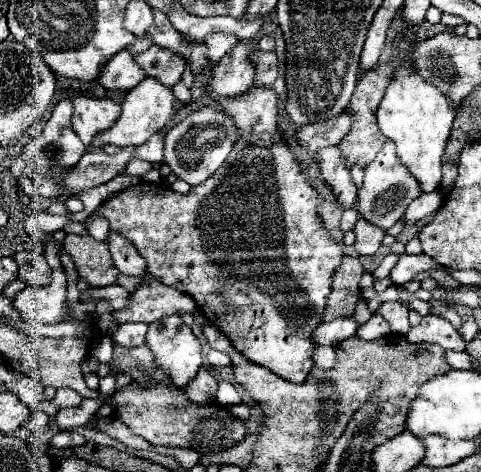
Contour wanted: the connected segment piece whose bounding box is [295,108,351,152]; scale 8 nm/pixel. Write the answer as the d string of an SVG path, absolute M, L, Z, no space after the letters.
M345 108L335 120L325 120L323 124L307 124L295 136L311 152L317 152L325 146L341 142L341 138L351 130L351 110Z

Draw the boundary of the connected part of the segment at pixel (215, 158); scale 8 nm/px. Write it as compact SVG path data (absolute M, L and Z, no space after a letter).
M205 106L191 112L179 124L175 124L165 136L165 164L173 174L191 186L205 182L227 158L235 140L239 140L239 128L223 110Z

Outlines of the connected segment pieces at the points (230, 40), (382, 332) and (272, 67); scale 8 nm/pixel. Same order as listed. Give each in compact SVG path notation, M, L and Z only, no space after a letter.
M221 32L207 34L205 44L209 46L209 60L219 62L229 52L229 48L235 46L235 42L237 42L237 36L233 34L221 34Z
M371 316L369 322L361 324L355 332L357 336L361 336L361 340L371 340L371 338L381 338L381 336L387 336L389 334L389 328L387 328L387 322L383 320L383 316Z
M255 50L253 56L251 56L253 64L255 64L255 80L259 84L265 84L265 86L271 86L275 80L277 80L277 54L271 50L271 52L261 52L261 50Z

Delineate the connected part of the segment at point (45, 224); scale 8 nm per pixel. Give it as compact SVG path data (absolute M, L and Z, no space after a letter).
M37 212L35 214L35 220L37 220L39 228L43 232L47 232L47 234L53 234L55 230L61 230L63 226L71 224L71 218L67 218L67 216L51 216L47 212Z

